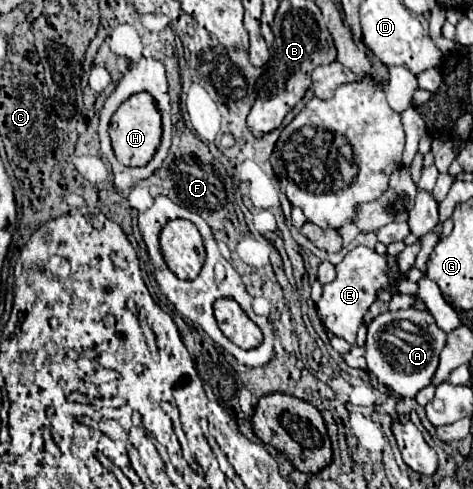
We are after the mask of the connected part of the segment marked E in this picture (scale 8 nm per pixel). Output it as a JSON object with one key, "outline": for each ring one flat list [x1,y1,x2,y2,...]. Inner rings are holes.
{"outline":[[354,247,346,253,346,257,336,265,336,279,328,285,324,285,324,293,320,301,316,303,320,319,324,327,334,333,336,337,342,337,350,345,356,343,356,331,362,325,364,313,370,309,370,305,376,301,376,291,384,289,388,285,388,265,386,257,378,255,376,251,368,247]]}

